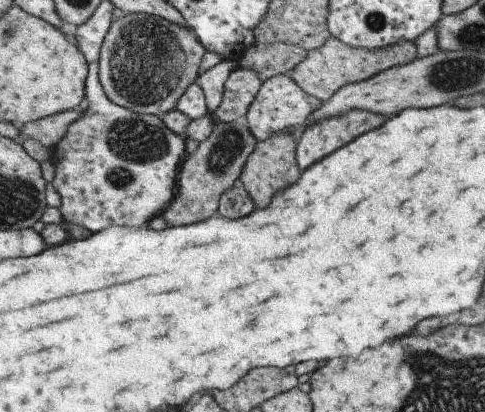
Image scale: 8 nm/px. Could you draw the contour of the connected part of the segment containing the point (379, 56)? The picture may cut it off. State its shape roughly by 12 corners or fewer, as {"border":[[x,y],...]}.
{"border":[[330,36],[287,75],[321,102],[417,57],[414,41],[355,48]]}

